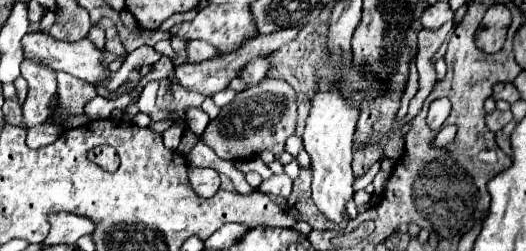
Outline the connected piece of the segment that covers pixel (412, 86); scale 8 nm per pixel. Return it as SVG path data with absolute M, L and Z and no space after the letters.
M416 55L412 58L412 61L410 61L409 65L410 75L407 83L407 88L401 99L400 111L398 111L398 115L396 115L396 121L398 121L398 119L402 119L402 117L404 117L404 115L407 114L410 101L418 91L419 75L415 63L416 63Z

